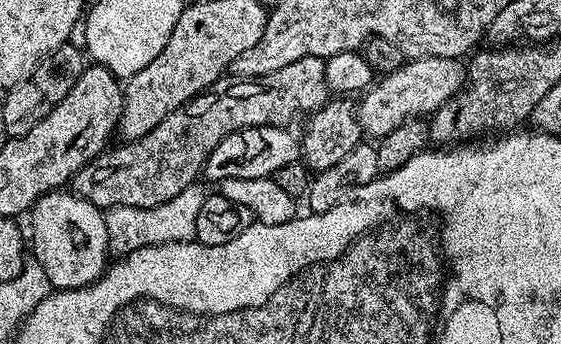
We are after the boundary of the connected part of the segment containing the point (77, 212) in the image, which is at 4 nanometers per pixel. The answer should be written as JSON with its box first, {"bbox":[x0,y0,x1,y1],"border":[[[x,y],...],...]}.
{"bbox":[31,189,111,291],"border":[[[58,189],[40,195],[31,208],[32,215],[31,255],[37,258],[36,266],[47,273],[50,288],[66,291],[87,287],[105,274],[111,252],[102,208],[72,190]]]}

